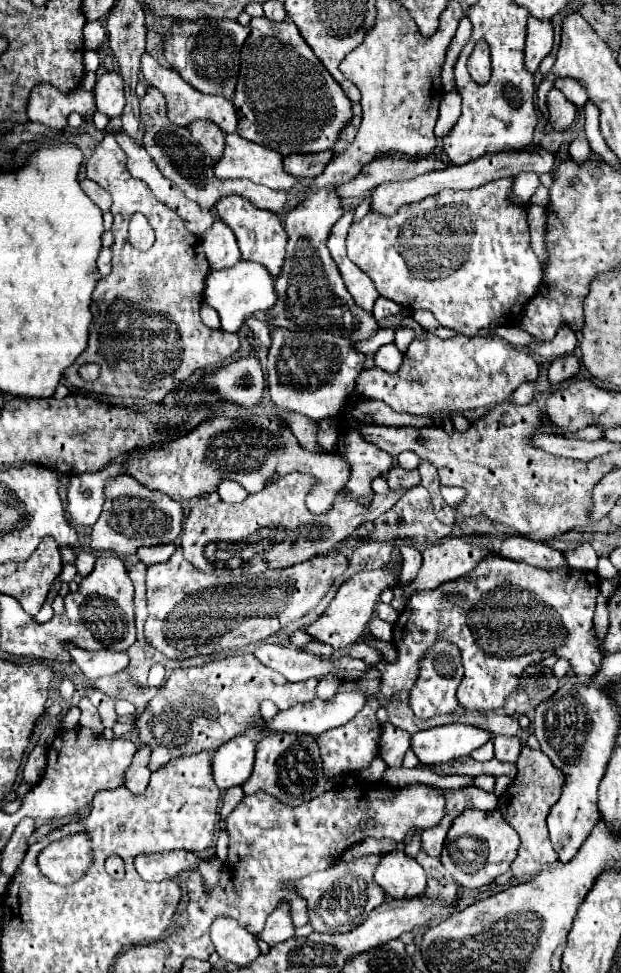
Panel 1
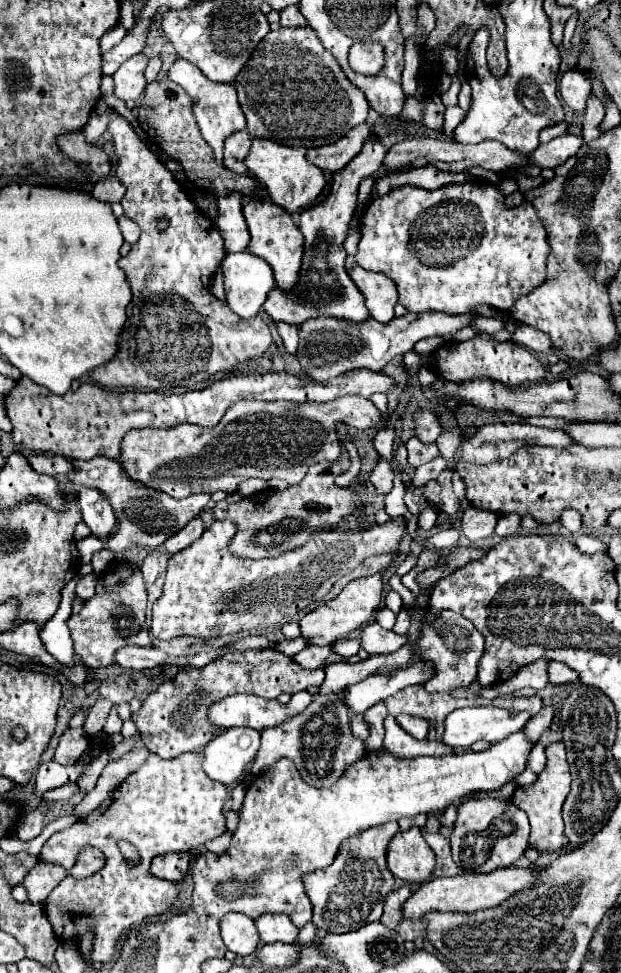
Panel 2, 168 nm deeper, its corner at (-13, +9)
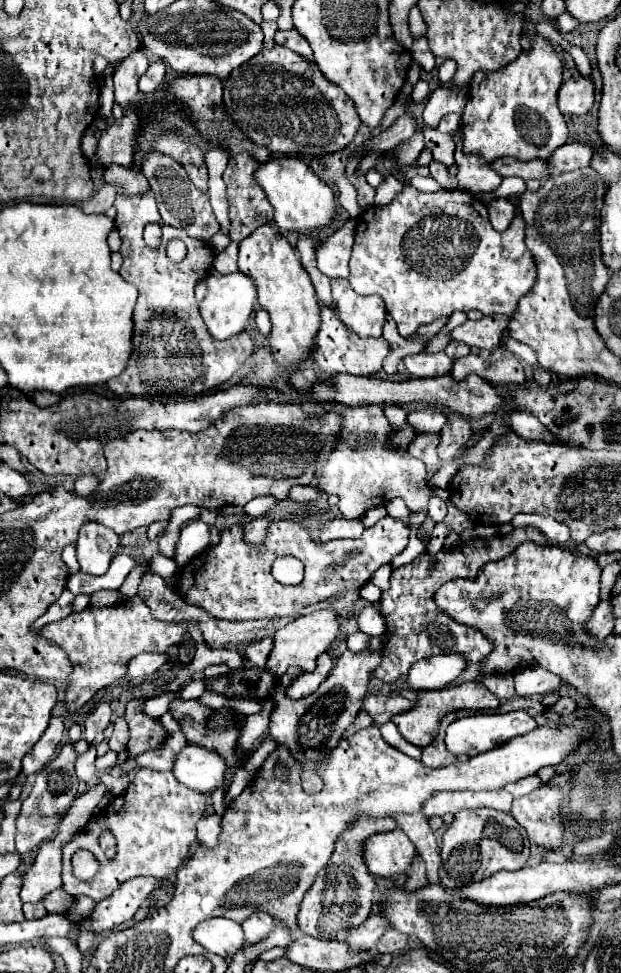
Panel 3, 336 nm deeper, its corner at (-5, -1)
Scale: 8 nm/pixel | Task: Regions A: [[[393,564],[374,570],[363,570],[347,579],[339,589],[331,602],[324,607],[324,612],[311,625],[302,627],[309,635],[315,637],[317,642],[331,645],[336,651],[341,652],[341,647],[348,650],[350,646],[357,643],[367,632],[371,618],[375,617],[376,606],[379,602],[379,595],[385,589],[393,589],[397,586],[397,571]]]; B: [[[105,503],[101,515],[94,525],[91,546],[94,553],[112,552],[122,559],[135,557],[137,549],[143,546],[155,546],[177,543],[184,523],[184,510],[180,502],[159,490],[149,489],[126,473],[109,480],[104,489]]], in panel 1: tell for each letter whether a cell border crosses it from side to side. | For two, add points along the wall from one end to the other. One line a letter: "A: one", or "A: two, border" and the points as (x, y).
A: one
B: one

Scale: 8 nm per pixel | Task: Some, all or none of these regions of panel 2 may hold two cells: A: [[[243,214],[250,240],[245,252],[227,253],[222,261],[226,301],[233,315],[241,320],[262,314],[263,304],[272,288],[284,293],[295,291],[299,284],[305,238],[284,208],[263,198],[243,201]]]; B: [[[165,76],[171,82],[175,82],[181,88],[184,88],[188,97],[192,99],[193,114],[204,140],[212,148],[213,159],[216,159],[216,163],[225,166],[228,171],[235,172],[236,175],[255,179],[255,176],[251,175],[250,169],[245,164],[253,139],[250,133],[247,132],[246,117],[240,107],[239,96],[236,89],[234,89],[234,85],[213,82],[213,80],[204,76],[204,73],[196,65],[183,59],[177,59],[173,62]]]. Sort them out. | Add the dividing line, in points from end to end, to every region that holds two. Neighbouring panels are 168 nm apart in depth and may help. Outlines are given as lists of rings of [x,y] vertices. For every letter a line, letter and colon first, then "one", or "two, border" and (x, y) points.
A: two, border (246, 251), (257, 255), (270, 266), (275, 286)
B: two, border (246, 129), (244, 128), (232, 133), (224, 141), (222, 152), (223, 164)

